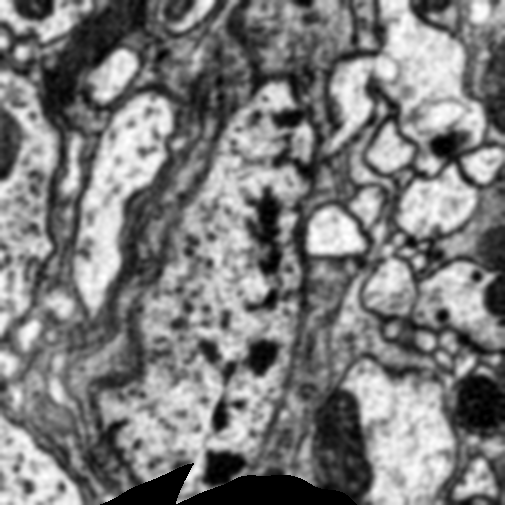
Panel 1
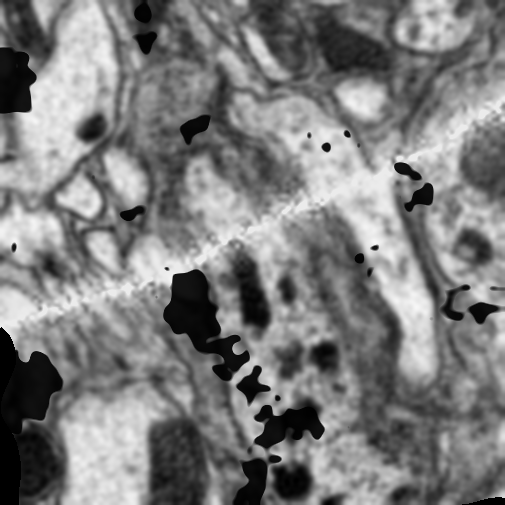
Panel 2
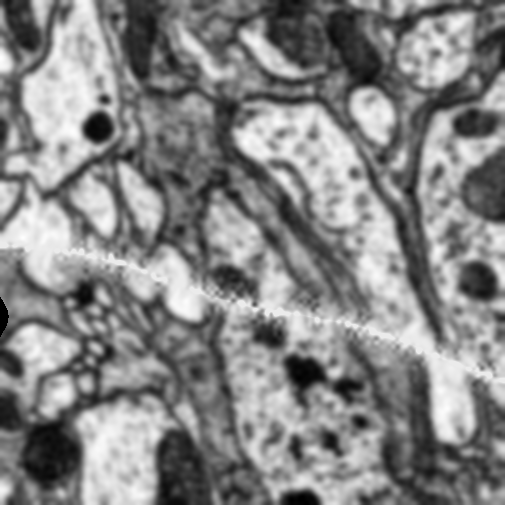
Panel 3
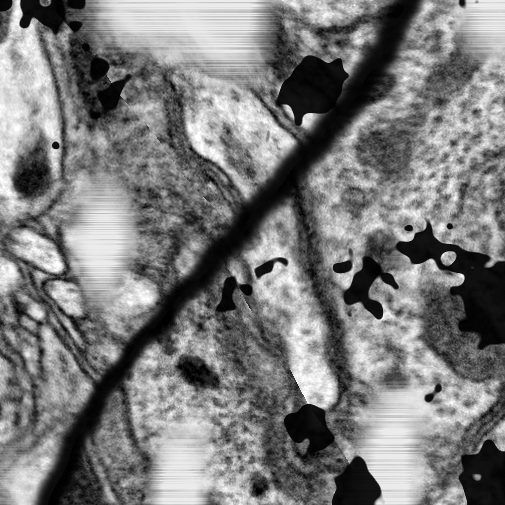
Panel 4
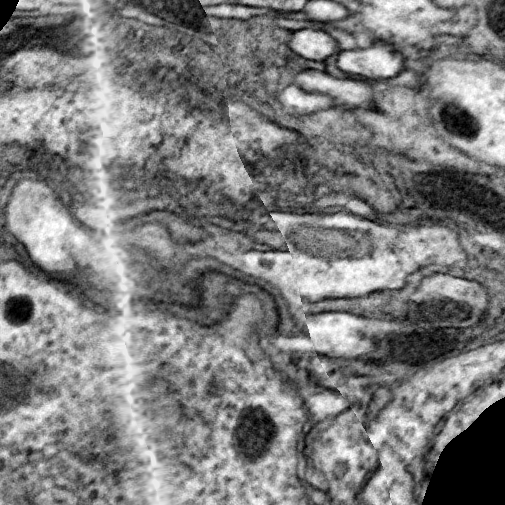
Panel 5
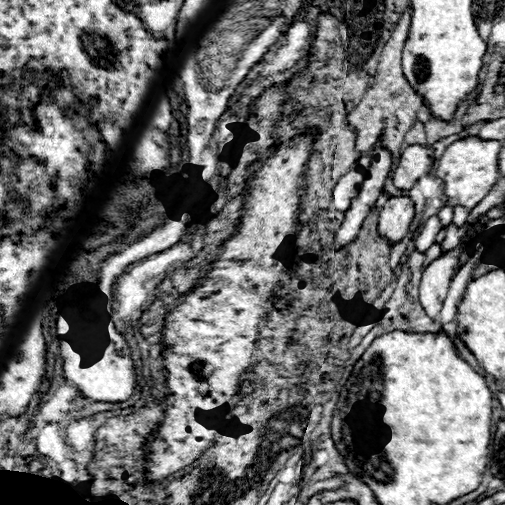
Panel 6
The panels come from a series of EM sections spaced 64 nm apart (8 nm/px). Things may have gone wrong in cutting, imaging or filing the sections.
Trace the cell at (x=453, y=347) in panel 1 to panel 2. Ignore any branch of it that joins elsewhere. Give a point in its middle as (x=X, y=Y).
(x=56, y=341)

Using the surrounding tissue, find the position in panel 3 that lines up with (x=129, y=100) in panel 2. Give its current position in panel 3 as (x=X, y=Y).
(x=130, y=111)

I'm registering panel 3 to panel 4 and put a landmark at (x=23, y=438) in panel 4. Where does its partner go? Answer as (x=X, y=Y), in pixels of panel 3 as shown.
(x=84, y=387)

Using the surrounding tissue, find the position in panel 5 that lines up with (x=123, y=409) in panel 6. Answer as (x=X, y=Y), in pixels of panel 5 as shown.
(x=9, y=171)

